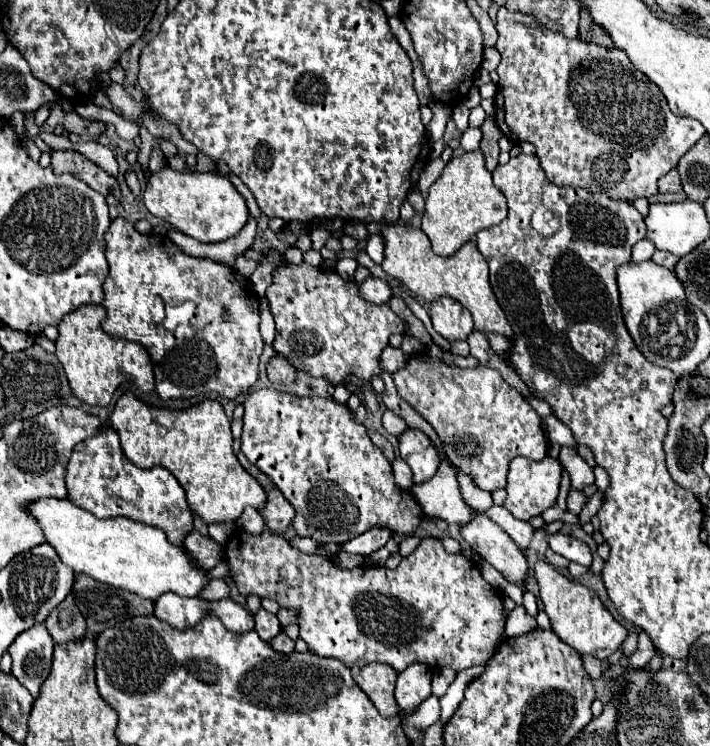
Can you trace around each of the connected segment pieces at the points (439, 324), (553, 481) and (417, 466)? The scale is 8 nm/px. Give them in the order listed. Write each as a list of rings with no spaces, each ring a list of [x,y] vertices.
[[[441,297],[431,303],[431,323],[433,329],[451,341],[465,341],[473,333],[471,313],[455,299]]]
[[[517,457],[509,465],[509,477],[507,477],[507,499],[505,499],[505,509],[513,517],[519,517],[523,521],[529,521],[531,517],[541,515],[545,509],[553,507],[557,501],[559,493],[559,479],[561,479],[561,463],[553,457],[545,457],[543,461],[531,461],[525,457]]]
[[[407,429],[399,437],[399,455],[413,471],[413,483],[429,481],[439,469],[439,455],[429,437],[419,429]]]

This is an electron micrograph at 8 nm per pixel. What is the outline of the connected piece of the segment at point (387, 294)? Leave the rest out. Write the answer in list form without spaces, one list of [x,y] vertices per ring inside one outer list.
[[[367,277],[359,285],[359,291],[361,291],[361,297],[365,301],[371,301],[373,305],[387,303],[391,299],[391,295],[393,295],[391,289],[389,289],[389,285],[383,279],[377,279],[377,277]]]

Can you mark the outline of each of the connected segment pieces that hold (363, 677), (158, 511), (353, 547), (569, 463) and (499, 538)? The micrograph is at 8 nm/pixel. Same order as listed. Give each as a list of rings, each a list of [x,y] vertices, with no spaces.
[[[369,663],[359,669],[359,675],[355,671],[353,679],[365,691],[365,695],[373,701],[373,705],[383,717],[391,717],[399,713],[399,707],[393,697],[397,671],[391,669],[391,665]]]
[[[109,425],[73,449],[65,481],[69,489],[67,499],[77,507],[95,513],[99,519],[129,517],[133,521],[143,521],[151,527],[163,529],[167,539],[179,547],[193,531],[193,511],[189,509],[185,491],[173,473],[165,467],[141,469],[129,463],[121,453],[117,433]]]
[[[375,527],[355,539],[351,539],[349,543],[345,543],[341,547],[341,551],[345,553],[359,553],[359,555],[371,555],[377,549],[381,549],[389,539],[393,537],[391,529],[383,529],[383,527]]]
[[[563,447],[563,449],[561,449],[561,455],[559,455],[559,461],[567,467],[569,477],[571,477],[571,485],[573,485],[575,489],[581,491],[581,487],[591,485],[591,483],[595,481],[593,469],[585,463],[585,459],[581,459],[579,455],[573,455],[573,449]]]
[[[475,517],[469,525],[461,527],[461,533],[471,549],[491,563],[509,583],[525,585],[529,573],[527,559],[499,525],[487,517]]]

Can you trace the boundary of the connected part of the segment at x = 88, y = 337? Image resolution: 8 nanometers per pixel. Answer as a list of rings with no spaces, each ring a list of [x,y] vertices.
[[[81,305],[79,309],[63,317],[63,321],[57,325],[59,337],[55,341],[57,345],[55,355],[65,369],[65,375],[69,379],[75,397],[87,405],[107,407],[111,403],[115,389],[121,383],[133,383],[143,393],[151,393],[155,389],[155,379],[149,353],[139,343],[109,337],[101,327],[103,321],[105,321],[105,309],[101,305],[85,305],[85,307]]]

